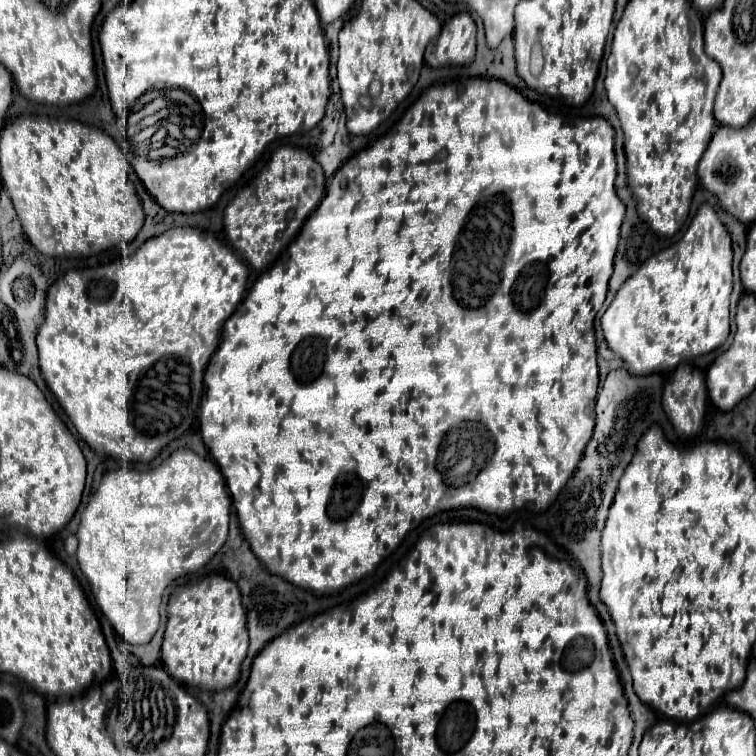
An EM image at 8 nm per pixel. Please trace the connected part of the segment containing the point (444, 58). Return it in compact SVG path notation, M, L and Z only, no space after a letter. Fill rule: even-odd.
M457 13L451 17L439 37L429 43L425 51L425 63L431 67L443 65L467 65L475 57L475 21L469 13Z

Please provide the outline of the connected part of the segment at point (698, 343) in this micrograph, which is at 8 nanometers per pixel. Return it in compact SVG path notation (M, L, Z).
M703 203L681 241L649 257L621 285L621 291L617 291L609 309L601 317L607 343L615 355L625 361L629 373L649 375L655 371L673 371L679 363L705 355L725 343L729 335L729 295L733 291L731 263L731 235L721 223L715 207L711 203Z

